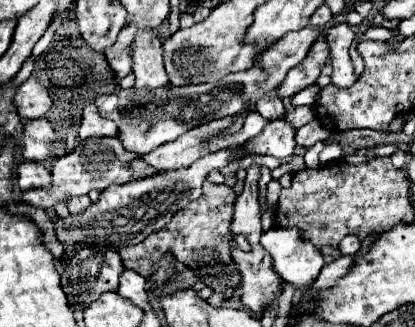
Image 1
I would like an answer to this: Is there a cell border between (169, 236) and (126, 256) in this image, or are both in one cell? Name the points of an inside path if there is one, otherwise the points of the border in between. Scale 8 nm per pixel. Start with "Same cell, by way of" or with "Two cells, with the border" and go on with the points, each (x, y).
Same cell, by way of (149, 249)

